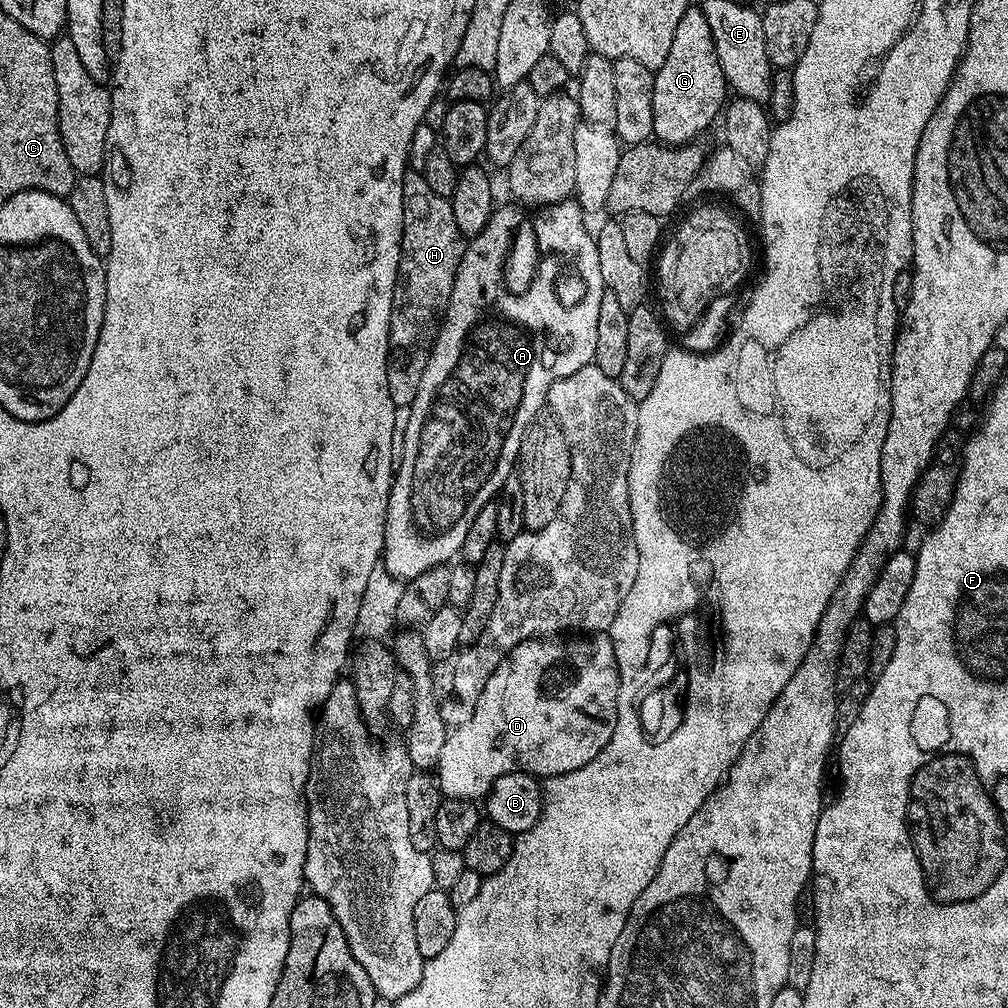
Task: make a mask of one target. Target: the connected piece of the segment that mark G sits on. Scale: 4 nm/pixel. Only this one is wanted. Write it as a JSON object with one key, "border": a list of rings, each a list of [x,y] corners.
{"border":[[[689,6],[686,14],[682,14],[682,22],[678,22],[678,30],[674,30],[674,42],[670,54],[666,54],[666,62],[654,72],[653,137],[669,146],[693,143],[715,120],[717,123],[729,92],[722,66],[718,66],[710,22],[706,22],[703,10]]]}

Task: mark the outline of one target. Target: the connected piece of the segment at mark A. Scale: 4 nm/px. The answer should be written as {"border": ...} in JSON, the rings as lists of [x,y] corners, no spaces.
{"border":[[[561,202],[559,204],[549,204],[547,206],[537,207],[529,216],[524,216],[525,209],[520,206],[512,206],[516,208],[500,208],[497,207],[493,211],[490,222],[486,222],[486,226],[482,229],[478,235],[471,237],[467,241],[464,249],[464,257],[462,262],[458,266],[456,271],[456,277],[454,278],[454,290],[450,294],[450,306],[446,310],[444,315],[444,321],[440,323],[440,333],[436,336],[436,341],[432,347],[432,353],[430,354],[430,362],[426,362],[426,370],[422,374],[422,383],[418,386],[418,394],[414,398],[410,411],[407,413],[408,425],[403,425],[402,428],[402,448],[404,444],[404,453],[399,453],[398,467],[394,472],[394,479],[392,481],[392,489],[390,490],[390,498],[388,499],[388,509],[384,517],[386,518],[386,526],[384,527],[384,554],[382,557],[382,563],[386,570],[393,575],[394,578],[407,582],[414,578],[417,578],[420,574],[430,570],[432,567],[438,567],[440,565],[447,565],[449,561],[459,553],[462,542],[466,542],[466,530],[470,530],[470,522],[474,522],[474,518],[478,514],[478,510],[482,510],[482,506],[493,503],[494,497],[499,493],[500,487],[506,482],[506,478],[513,475],[514,469],[518,464],[518,457],[520,455],[520,447],[524,441],[524,431],[530,426],[530,422],[534,422],[536,416],[541,415],[545,411],[548,402],[548,391],[550,386],[554,386],[554,382],[558,378],[566,378],[570,374],[574,374],[574,370],[582,370],[582,366],[593,363],[596,359],[594,354],[594,345],[598,338],[598,306],[602,303],[602,294],[606,291],[604,283],[602,282],[602,270],[598,267],[598,250],[596,249],[596,241],[591,231],[587,232],[584,229],[584,223],[586,223],[586,217],[583,212],[580,211],[579,204],[575,202]]]}

